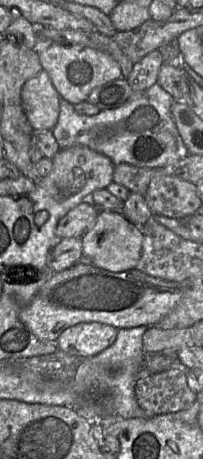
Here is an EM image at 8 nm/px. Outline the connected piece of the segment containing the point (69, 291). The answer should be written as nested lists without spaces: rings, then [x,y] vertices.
[[[78,262],[71,268],[52,274],[32,301],[19,313],[22,324],[37,338],[56,341],[68,327],[85,322],[99,322],[116,327],[133,328],[156,325],[175,308],[184,294],[184,287],[177,282],[150,276],[136,268],[123,272],[111,272],[90,262]]]

